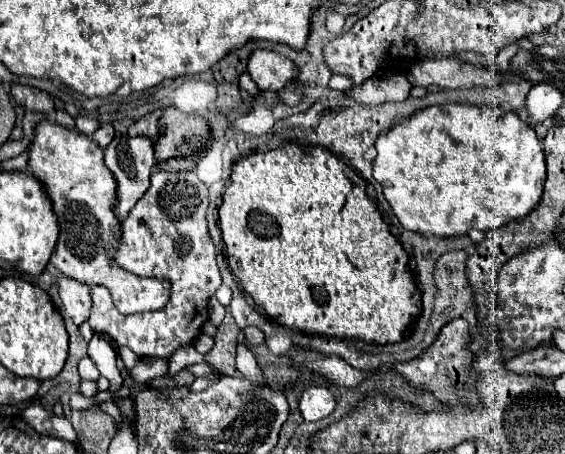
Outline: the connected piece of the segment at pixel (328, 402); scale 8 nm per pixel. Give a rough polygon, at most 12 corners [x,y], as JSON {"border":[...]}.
{"border":[[327,387],[303,391],[299,411],[305,421],[319,421],[335,409]]}

